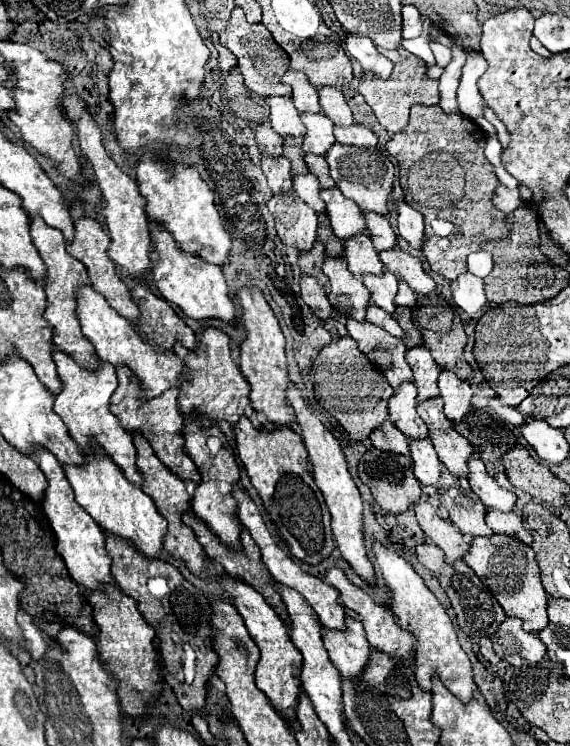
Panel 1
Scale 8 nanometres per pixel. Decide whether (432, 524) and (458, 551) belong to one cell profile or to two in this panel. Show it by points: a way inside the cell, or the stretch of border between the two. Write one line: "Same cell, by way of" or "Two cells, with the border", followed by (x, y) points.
Same cell, by way of (442, 541)

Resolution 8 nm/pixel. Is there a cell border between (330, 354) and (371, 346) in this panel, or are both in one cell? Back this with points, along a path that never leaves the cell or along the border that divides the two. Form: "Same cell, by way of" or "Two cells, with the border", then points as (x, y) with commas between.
Two cells, with the border (348, 334), (357, 341), (358, 348), (385, 374), (387, 381), (389, 381), (394, 390)

